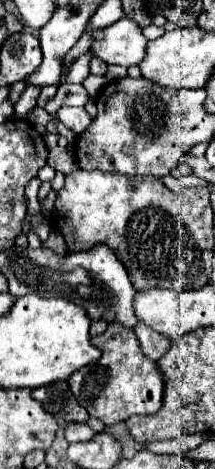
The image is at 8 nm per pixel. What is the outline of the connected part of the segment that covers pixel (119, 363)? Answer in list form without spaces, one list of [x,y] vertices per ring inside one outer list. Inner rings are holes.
[[[115,321],[109,323],[107,331],[93,339],[103,355],[97,363],[85,365],[75,371],[69,379],[69,387],[79,401],[81,407],[95,415],[105,425],[113,425],[125,421],[129,415],[151,415],[157,413],[163,399],[163,377],[155,361],[149,361],[139,347],[139,341],[133,329],[125,325],[117,325]]]

